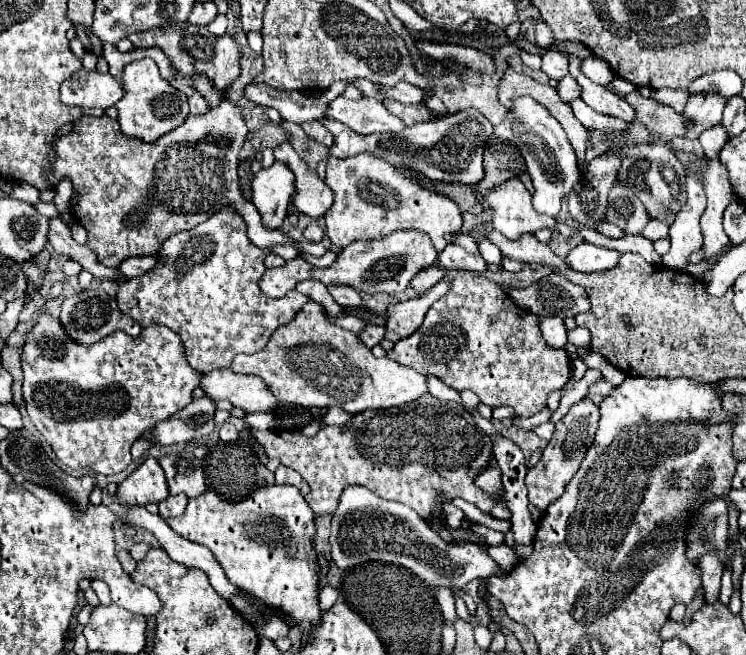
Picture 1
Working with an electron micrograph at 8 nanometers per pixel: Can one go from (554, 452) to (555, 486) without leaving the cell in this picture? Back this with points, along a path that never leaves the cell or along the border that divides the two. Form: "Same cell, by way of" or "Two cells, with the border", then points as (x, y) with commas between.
Same cell, by way of (552, 469)

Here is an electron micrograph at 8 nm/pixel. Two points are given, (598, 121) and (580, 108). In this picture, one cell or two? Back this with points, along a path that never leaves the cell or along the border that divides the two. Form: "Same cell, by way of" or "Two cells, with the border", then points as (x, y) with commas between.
Same cell, by way of (590, 115)

